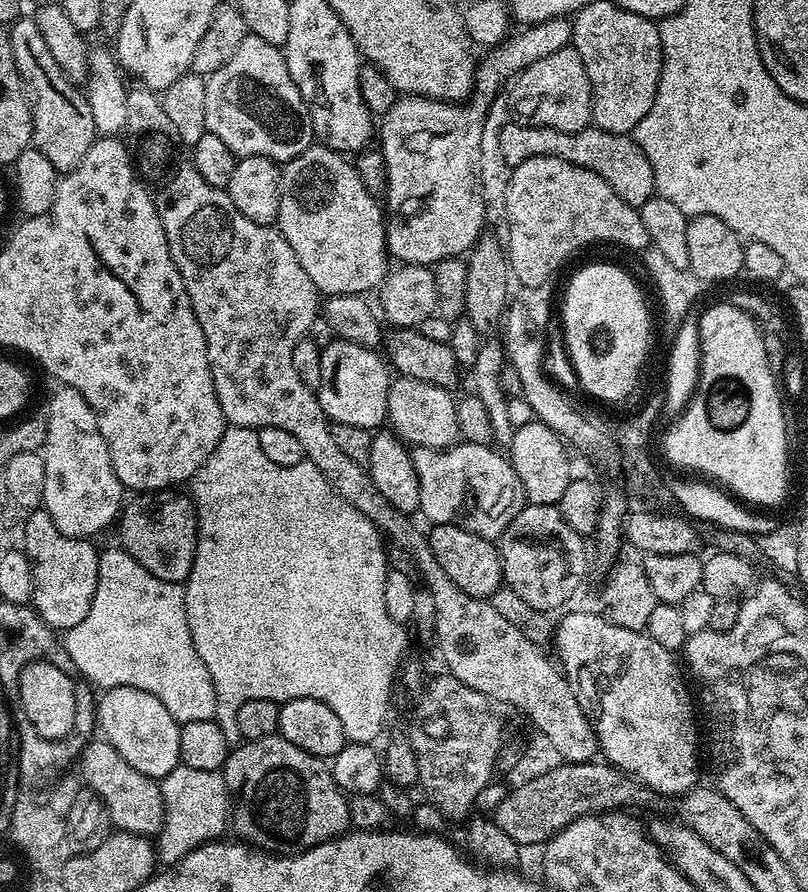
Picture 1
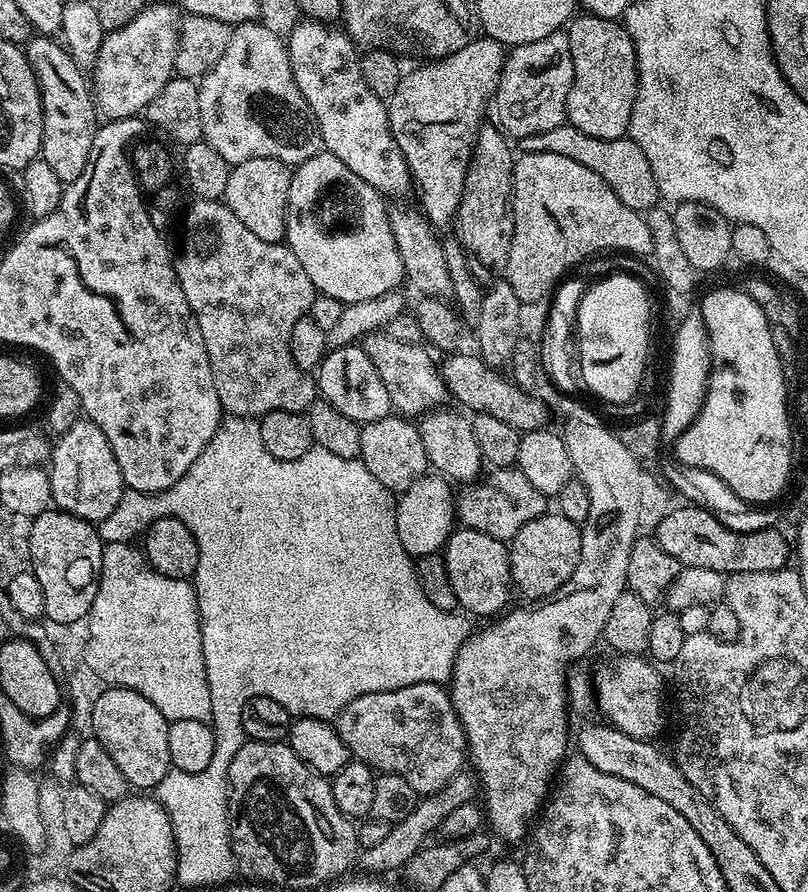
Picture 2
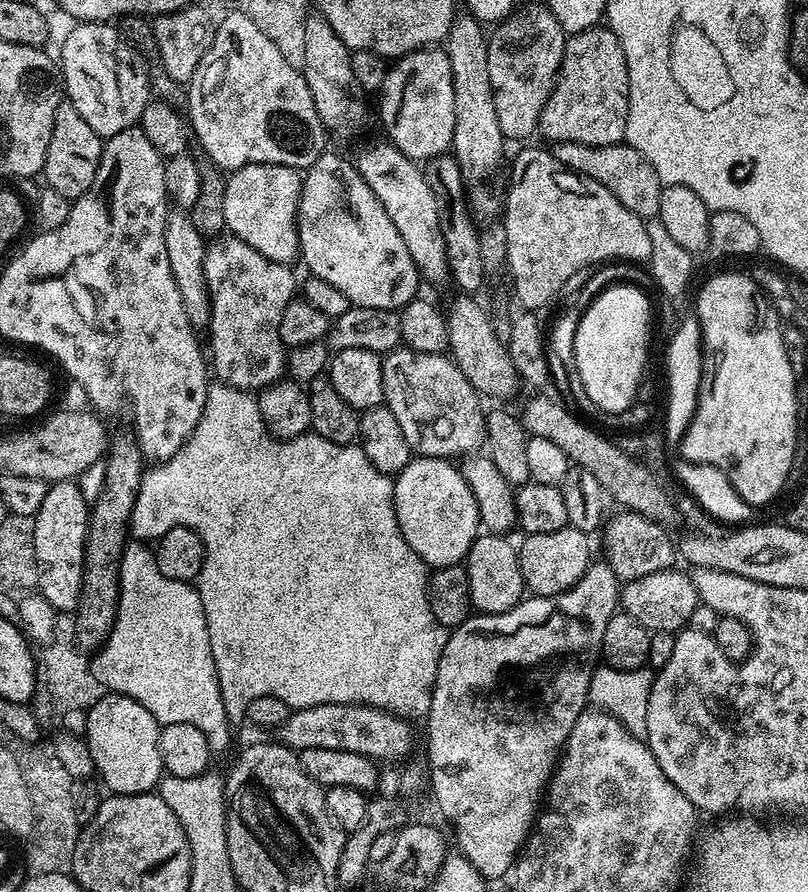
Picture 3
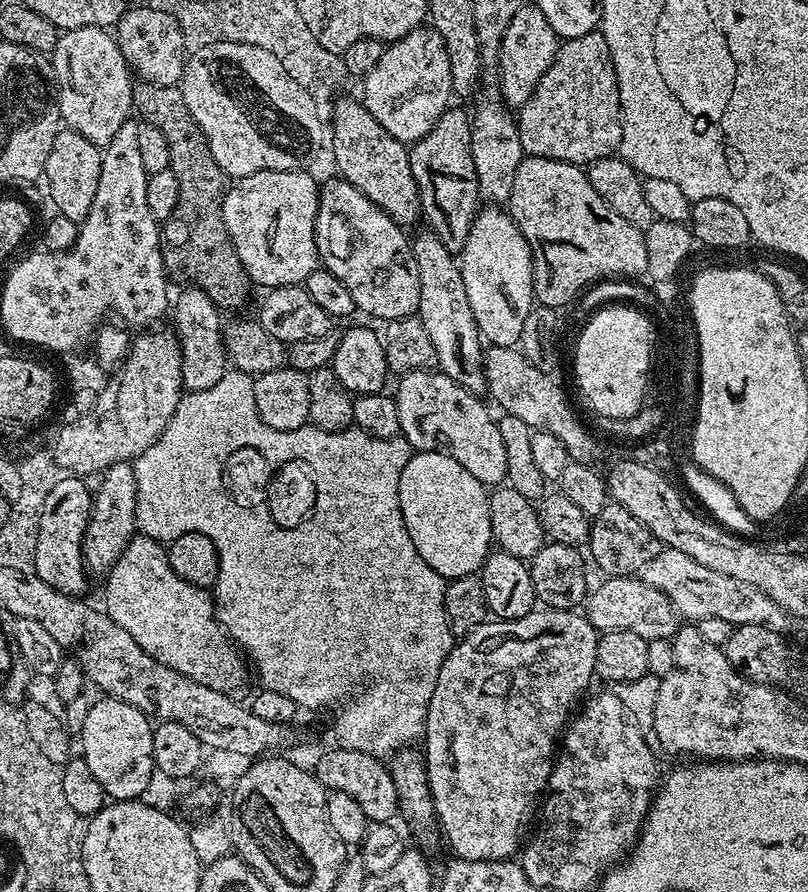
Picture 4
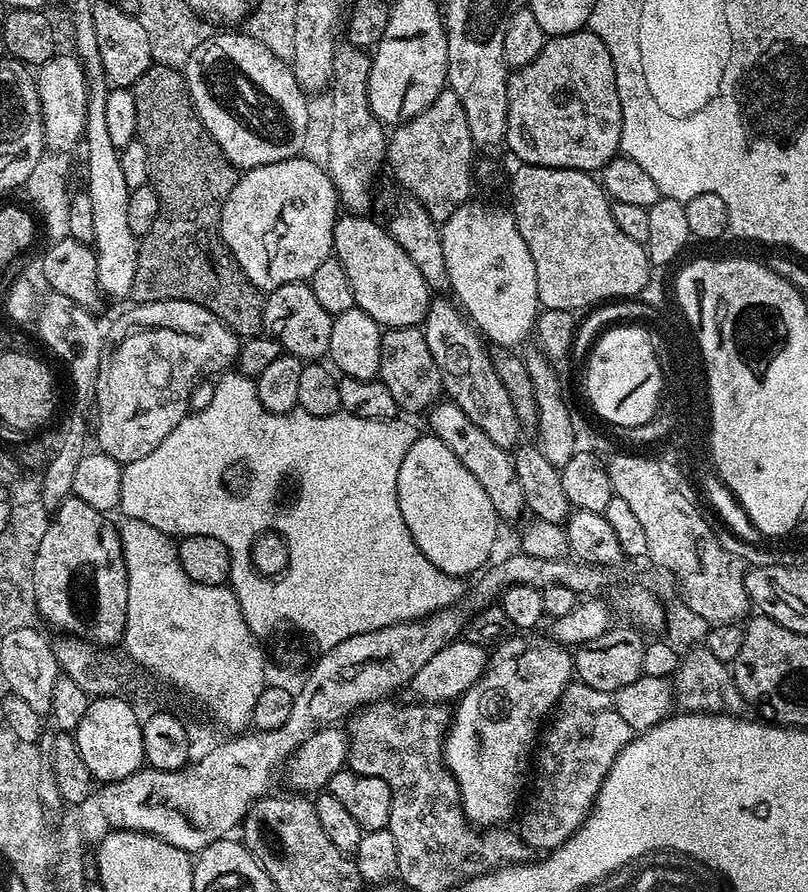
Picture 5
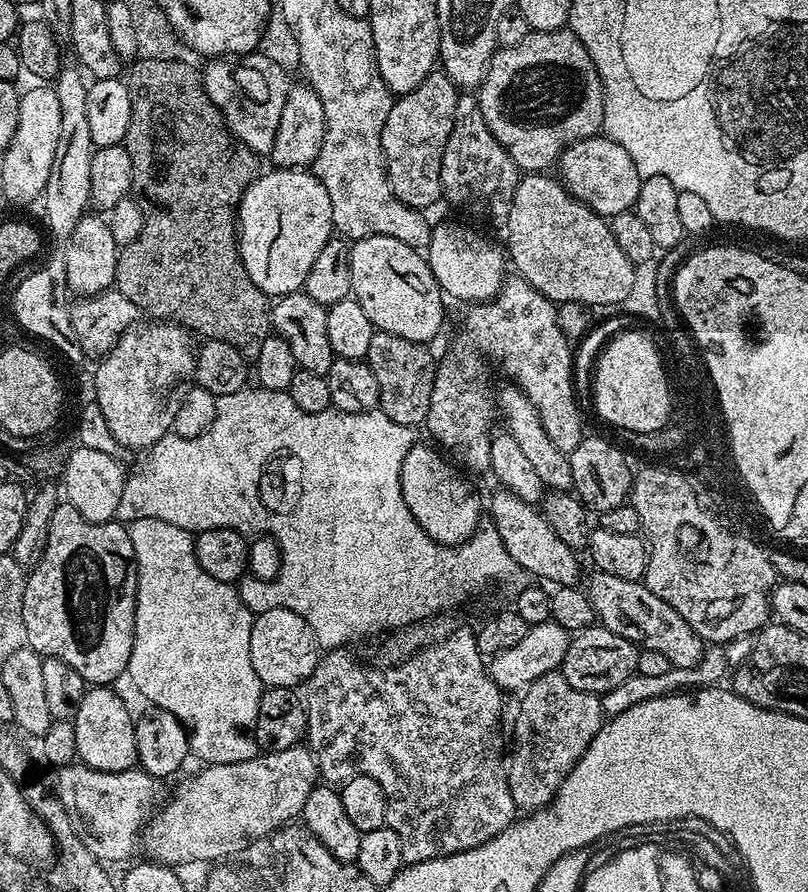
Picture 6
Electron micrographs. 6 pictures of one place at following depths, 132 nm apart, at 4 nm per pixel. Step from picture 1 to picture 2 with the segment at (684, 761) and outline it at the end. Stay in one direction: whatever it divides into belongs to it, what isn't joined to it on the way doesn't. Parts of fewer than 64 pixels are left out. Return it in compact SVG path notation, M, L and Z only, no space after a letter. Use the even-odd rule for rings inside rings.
M612 654L609 657L609 660L602 661L596 670L594 669L595 707L604 715L601 717L607 723L630 734L630 738L655 741L656 735L664 728L664 684L660 681L661 669L643 655Z

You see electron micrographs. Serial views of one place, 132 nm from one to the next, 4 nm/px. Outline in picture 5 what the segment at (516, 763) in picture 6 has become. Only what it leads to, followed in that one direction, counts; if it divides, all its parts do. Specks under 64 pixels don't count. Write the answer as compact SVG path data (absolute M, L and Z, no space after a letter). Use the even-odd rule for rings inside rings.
M579 682L565 686L534 752L536 777L518 827L521 840L528 836L524 843L529 849L559 848L579 830L592 810L610 766L633 738L634 731L618 714L609 693Z

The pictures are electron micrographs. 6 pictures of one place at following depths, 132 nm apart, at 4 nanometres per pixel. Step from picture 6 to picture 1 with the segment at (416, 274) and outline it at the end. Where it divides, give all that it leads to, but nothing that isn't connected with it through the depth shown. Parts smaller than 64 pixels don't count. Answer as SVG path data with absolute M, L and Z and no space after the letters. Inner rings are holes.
M313 146L283 165L276 224L286 242L290 242L290 250L294 250L298 262L302 262L302 270L310 274L310 282L314 282L317 293L325 297L342 294L358 296L368 294L371 288L376 290L383 285L390 272L385 223L386 216L382 211L381 201L369 194L366 186L362 186L362 178L358 178L356 165L347 155L335 152L332 148Z

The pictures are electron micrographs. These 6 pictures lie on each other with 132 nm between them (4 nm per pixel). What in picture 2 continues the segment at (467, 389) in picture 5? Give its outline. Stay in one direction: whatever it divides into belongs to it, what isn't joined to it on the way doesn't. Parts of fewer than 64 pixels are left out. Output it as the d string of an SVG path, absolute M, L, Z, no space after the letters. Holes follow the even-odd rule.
M300 18L286 36L294 82L318 122L320 143L376 192L388 198L407 197L404 195L414 188L412 175L392 133L388 105L366 86L352 37L343 27L332 26L322 20Z

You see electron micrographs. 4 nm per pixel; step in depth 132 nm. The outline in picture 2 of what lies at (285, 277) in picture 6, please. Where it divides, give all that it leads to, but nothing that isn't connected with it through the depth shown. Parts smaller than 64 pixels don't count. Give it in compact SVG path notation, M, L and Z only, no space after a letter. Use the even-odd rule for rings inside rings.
M250 158L241 164L231 165L231 169L230 178L226 178L223 203L227 204L230 210L234 210L234 214L238 214L240 221L257 238L262 238L262 242L281 243L288 231L288 191L290 190L293 169L289 165L283 164L278 158Z

